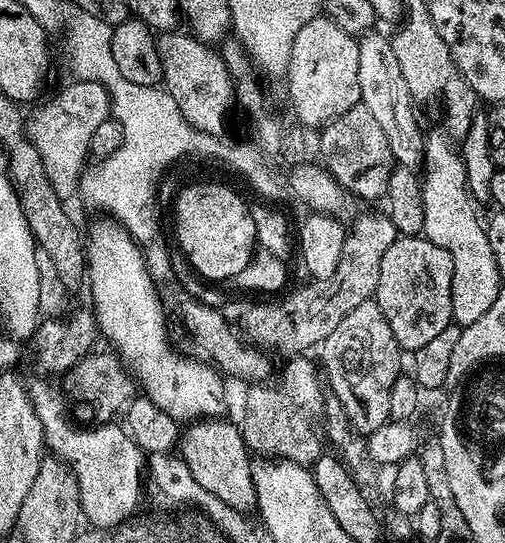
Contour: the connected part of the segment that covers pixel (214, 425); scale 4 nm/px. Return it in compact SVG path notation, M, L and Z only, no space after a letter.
M219 417L191 422L187 426L190 428L181 432L180 454L192 477L203 489L220 497L224 505L232 505L232 509L250 513L258 505L256 485L252 481L252 452L244 441L239 424L229 423L228 420L229 418Z

